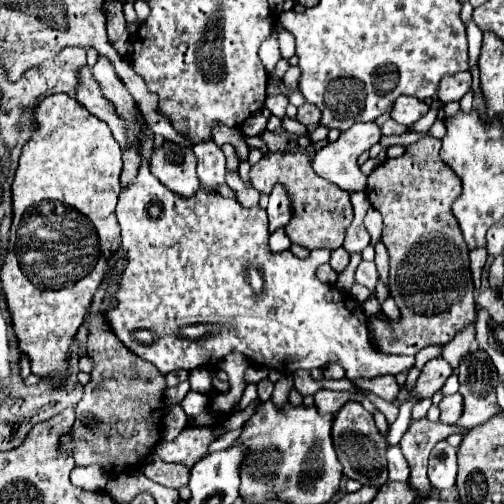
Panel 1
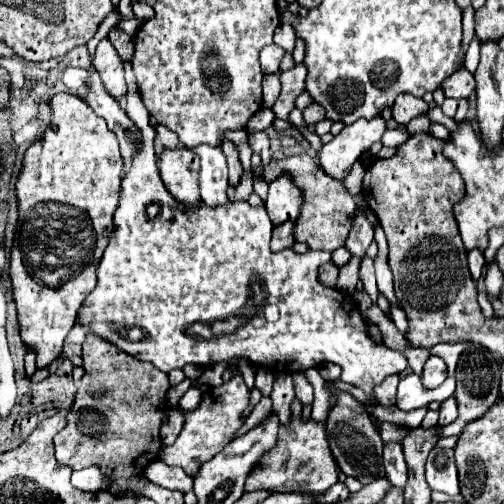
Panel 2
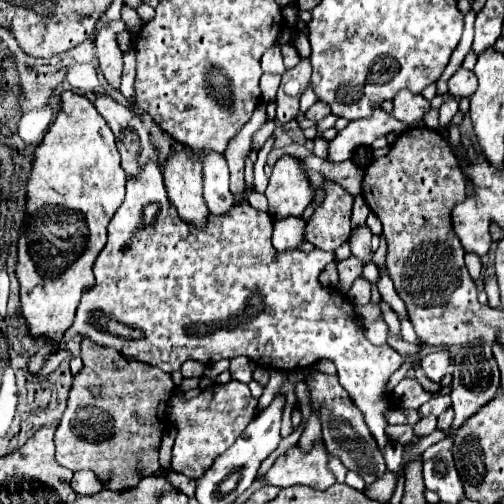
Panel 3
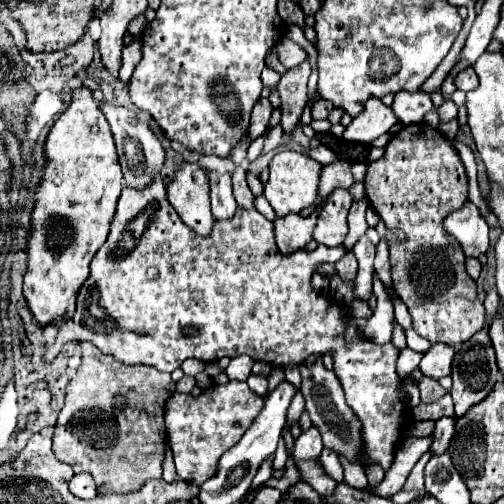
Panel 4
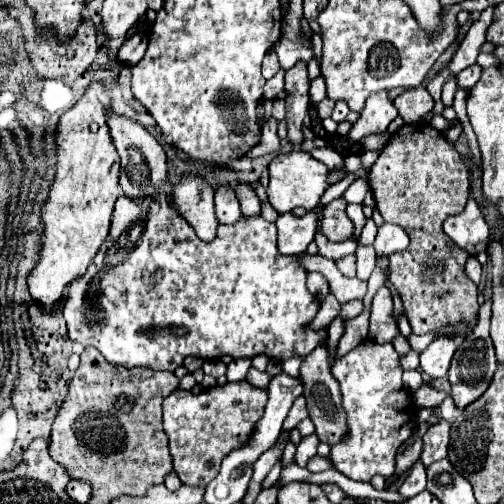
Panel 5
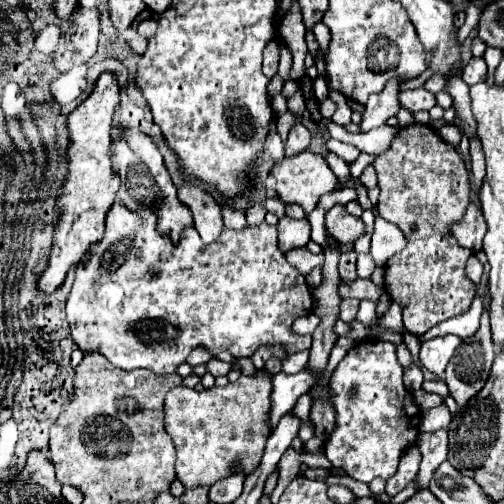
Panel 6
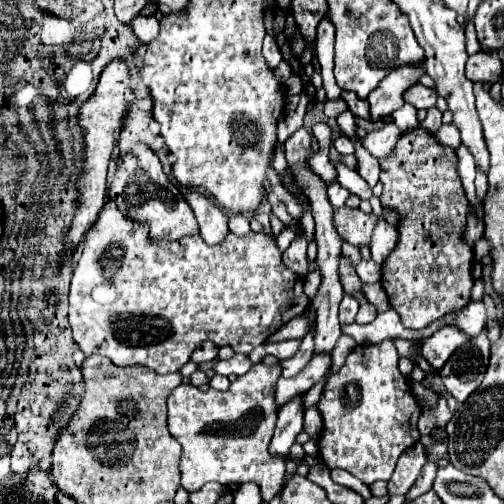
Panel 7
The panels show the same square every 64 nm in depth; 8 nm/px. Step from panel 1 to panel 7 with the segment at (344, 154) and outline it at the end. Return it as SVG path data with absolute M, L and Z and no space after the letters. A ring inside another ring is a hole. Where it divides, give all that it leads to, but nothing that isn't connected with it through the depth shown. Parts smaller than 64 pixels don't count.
M398 68L396 72L392 72L392 76L386 76L382 80L380 88L376 88L376 92L372 92L372 96L368 96L368 104L370 104L368 120L380 122L386 116L390 116L394 110L398 110L404 104L402 94L422 74L424 74L424 68Z

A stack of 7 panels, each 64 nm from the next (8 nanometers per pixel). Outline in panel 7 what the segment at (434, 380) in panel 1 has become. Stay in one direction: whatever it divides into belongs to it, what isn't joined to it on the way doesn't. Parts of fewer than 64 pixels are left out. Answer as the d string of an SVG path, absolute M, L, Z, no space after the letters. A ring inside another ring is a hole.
M444 326L422 342L422 356L434 370L440 372L440 368L446 364L452 352L464 342L468 342L468 336L464 332L458 332L452 326Z

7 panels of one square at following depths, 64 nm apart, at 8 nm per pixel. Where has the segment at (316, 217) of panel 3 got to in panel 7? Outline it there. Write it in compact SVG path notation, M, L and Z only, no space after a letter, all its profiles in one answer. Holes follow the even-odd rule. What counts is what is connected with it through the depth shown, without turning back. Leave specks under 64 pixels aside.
M336 208L332 216L334 228L340 234L340 238L352 246L370 244L372 230L376 226L376 216L366 216L360 208Z

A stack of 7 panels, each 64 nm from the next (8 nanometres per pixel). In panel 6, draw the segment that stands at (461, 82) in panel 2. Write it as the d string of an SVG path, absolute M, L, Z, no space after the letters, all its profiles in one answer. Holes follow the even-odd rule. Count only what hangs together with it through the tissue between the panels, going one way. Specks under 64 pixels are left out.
M474 58L470 60L466 66L464 66L464 72L462 72L462 80L466 84L476 84L480 80L486 80L486 72L488 72L488 66L484 62L484 58Z

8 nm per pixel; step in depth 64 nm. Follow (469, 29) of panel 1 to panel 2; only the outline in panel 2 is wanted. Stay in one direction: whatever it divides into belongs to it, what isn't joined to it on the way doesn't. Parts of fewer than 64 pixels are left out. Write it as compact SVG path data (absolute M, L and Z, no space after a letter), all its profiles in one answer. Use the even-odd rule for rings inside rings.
M474 36L470 42L470 48L466 52L466 62L464 62L464 66L470 72L474 72L478 68L478 54L480 54L480 40L478 40L478 36Z

